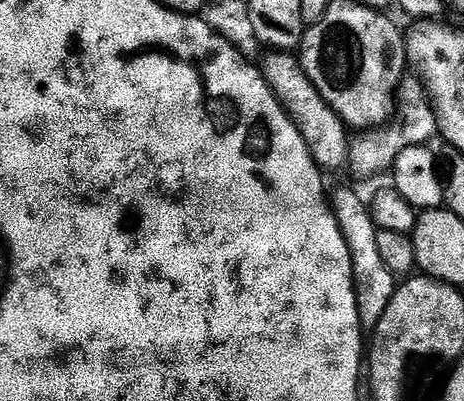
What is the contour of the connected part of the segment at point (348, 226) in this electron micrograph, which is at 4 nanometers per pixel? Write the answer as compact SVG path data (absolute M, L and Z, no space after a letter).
M340 187L331 192L331 209L334 218L345 236L346 242L353 255L354 286L357 287L358 309L361 311L362 324L365 328L379 326L382 322L384 311L391 302L392 295L397 289L396 276L389 271L386 263L380 257L377 237L378 228L374 222L373 214L363 199L350 187Z

